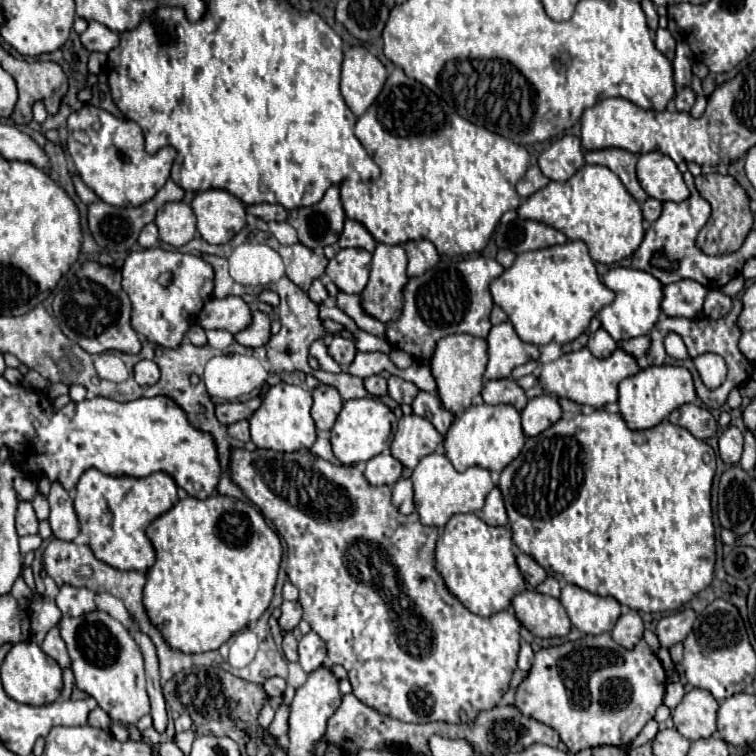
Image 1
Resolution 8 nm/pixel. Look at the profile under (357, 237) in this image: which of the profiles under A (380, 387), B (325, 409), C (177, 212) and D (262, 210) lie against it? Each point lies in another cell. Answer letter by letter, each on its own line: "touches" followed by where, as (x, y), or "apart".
A: apart
B: apart
C: apart
D: apart

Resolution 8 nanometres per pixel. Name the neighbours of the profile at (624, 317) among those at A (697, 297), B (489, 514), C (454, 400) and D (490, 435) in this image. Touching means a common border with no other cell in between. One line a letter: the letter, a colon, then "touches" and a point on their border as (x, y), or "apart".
A: touches (661, 300)
B: apart
C: apart
D: apart

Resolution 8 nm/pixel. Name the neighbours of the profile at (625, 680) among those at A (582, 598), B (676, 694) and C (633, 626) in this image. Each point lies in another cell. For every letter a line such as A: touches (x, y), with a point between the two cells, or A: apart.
A: touches (596, 634)
B: touches (664, 691)
C: touches (624, 646)

